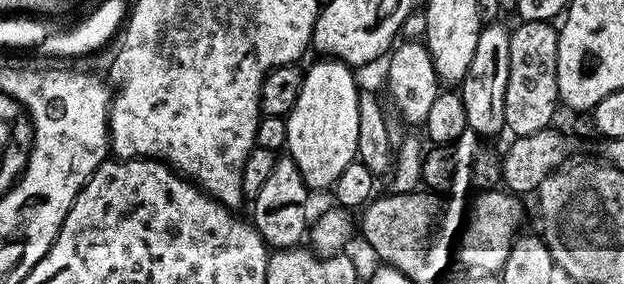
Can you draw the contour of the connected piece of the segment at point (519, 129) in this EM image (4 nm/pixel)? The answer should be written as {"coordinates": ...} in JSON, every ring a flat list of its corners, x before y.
{"coordinates":[[520,21,517,27,511,28,510,41,510,69,506,77,506,117,504,126,513,136,529,135,539,131,549,130,553,126,552,118,556,115,556,107,561,106,558,93,558,73,556,72,556,58,558,57,558,31,548,21]]}

